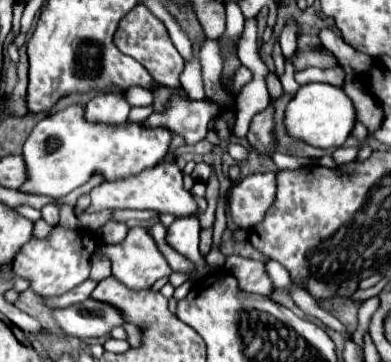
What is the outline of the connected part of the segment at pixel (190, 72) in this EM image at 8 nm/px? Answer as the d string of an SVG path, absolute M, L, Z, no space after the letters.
M194 45L194 61L186 63L182 75L180 75L180 83L186 89L188 95L192 95L194 99L204 99L204 89L202 89L202 77L200 77L200 63L198 63L198 47Z

